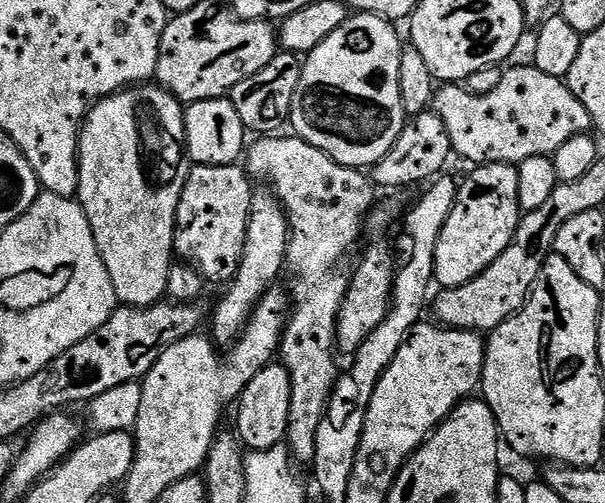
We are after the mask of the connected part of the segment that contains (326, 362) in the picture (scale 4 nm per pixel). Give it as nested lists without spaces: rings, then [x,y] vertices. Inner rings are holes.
[[[264,135],[247,146],[246,172],[253,182],[265,181],[267,188],[280,201],[284,214],[288,217],[288,256],[286,258],[287,276],[292,276],[290,288],[291,309],[288,323],[280,340],[279,360],[290,375],[290,419],[286,444],[288,452],[297,462],[310,463],[314,459],[314,443],[318,435],[318,423],[328,406],[332,389],[336,385],[338,368],[332,360],[338,357],[336,348],[336,320],[348,290],[349,274],[343,273],[339,265],[348,257],[348,252],[356,245],[360,232],[364,229],[364,220],[370,217],[377,204],[377,186],[367,172],[351,169],[326,155],[318,147],[306,143],[295,135]]]

